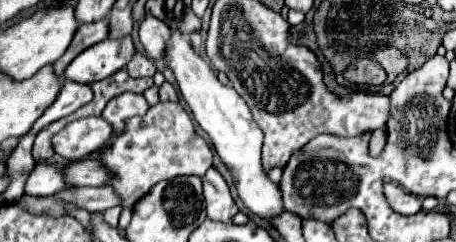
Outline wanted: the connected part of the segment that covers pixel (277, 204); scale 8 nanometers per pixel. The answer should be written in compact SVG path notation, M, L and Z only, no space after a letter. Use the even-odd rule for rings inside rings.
M172 31L172 37L164 51L164 59L176 77L178 89L184 101L188 103L190 111L194 113L194 119L208 133L216 153L238 179L236 189L244 205L248 207L248 211L266 221L270 221L274 215L284 211L280 189L268 179L268 175L262 169L262 163L260 163L262 131L254 123L246 101L234 91L234 87L226 87L216 79L216 73L212 71L212 67L194 51L190 41L182 39L180 31Z

